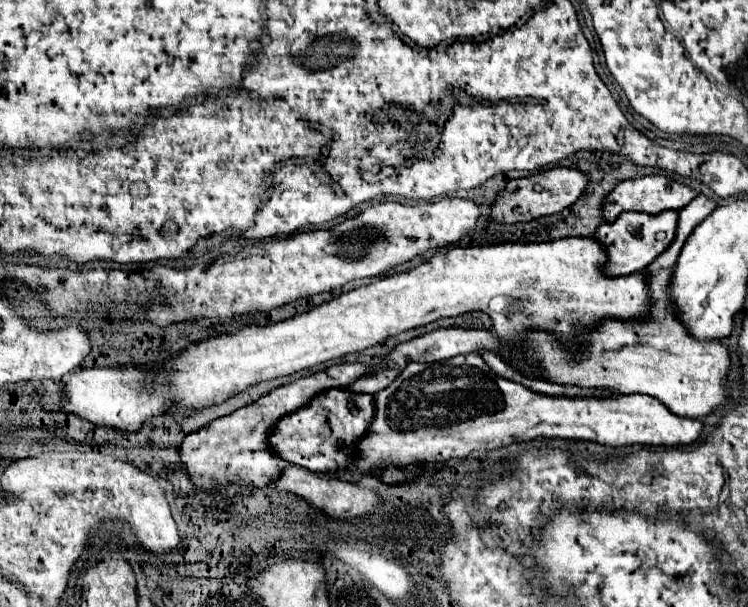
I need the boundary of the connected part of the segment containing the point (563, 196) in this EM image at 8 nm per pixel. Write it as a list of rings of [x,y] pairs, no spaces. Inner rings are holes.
[[[555,167],[531,177],[521,177],[521,179],[511,179],[505,187],[505,191],[497,197],[493,203],[491,219],[497,223],[521,223],[521,221],[531,221],[543,215],[553,215],[559,213],[567,207],[571,207],[585,191],[589,183],[589,175],[579,171],[579,169],[569,169],[569,167]]]

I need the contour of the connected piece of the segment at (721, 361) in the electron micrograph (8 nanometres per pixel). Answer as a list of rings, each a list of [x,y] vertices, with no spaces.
[[[697,195],[687,207],[679,211],[679,225],[677,225],[677,235],[667,247],[659,259],[655,259],[649,269],[649,291],[653,295],[653,311],[649,317],[649,323],[605,323],[605,327],[597,327],[585,343],[581,343],[581,355],[569,353],[561,347],[561,343],[553,343],[549,335],[529,335],[529,353],[535,355],[537,365],[545,371],[545,379],[561,383],[561,385],[579,385],[579,387],[609,387],[615,393],[645,393],[655,399],[659,399],[671,413],[681,415],[681,417],[705,417],[717,407],[725,405],[729,401],[729,391],[727,391],[727,375],[731,369],[731,359],[729,359],[729,347],[725,345],[723,339],[697,339],[693,337],[677,317],[677,311],[667,311],[667,305],[673,307],[669,289],[671,281],[667,281],[667,271],[673,271],[677,265],[677,255],[681,253],[683,243],[687,237],[693,233],[693,229],[713,213],[717,207],[715,201],[707,199],[705,195]]]

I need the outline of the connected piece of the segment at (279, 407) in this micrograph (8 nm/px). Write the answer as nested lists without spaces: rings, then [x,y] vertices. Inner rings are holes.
[[[345,363],[345,365],[333,365],[325,371],[319,371],[309,377],[301,377],[293,383],[281,385],[273,389],[271,393],[259,397],[255,403],[249,403],[241,409],[237,409],[231,415],[219,417],[211,421],[207,427],[187,435],[181,443],[181,465],[187,469],[191,475],[193,483],[203,489],[211,489],[213,483],[253,483],[257,487],[269,485],[281,477],[281,467],[279,467],[279,455],[273,451],[269,443],[269,435],[275,427],[275,423],[285,417],[295,413],[297,409],[305,407],[311,399],[315,399],[319,393],[329,391],[329,389],[345,389],[353,385],[357,379],[373,375],[375,367],[365,365],[365,363]]]

